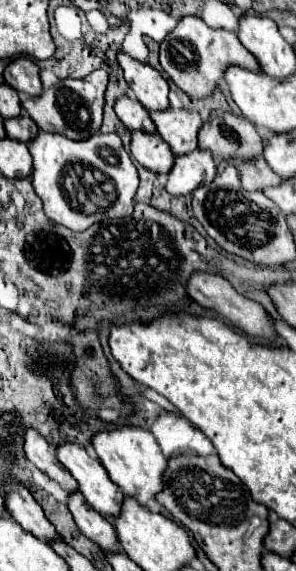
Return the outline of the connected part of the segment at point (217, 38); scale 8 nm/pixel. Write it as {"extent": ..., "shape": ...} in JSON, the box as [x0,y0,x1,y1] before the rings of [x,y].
{"extent":[159,17,261,99],"shape":[[[183,17],[177,23],[177,27],[161,43],[159,61],[163,71],[167,71],[167,75],[171,77],[171,81],[189,97],[197,99],[211,97],[219,89],[219,79],[225,77],[225,71],[229,67],[249,69],[253,73],[261,71],[257,59],[241,45],[235,33],[229,33],[225,29],[211,29],[199,17]]]}

